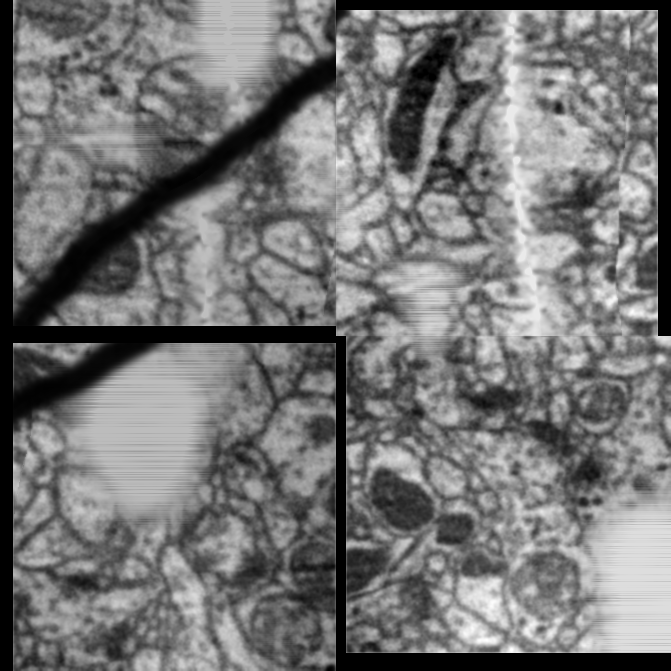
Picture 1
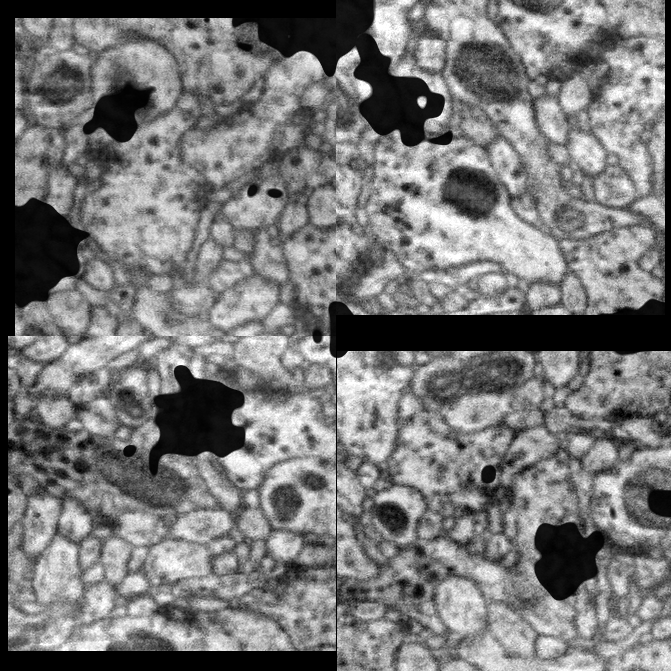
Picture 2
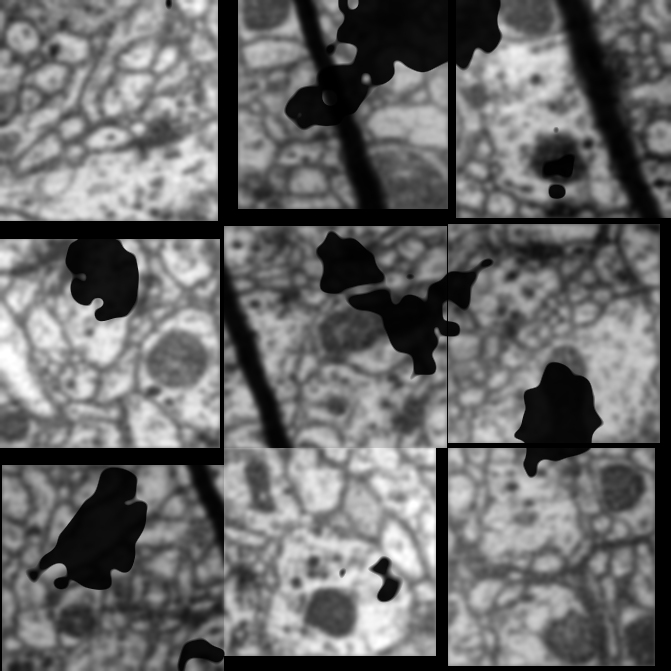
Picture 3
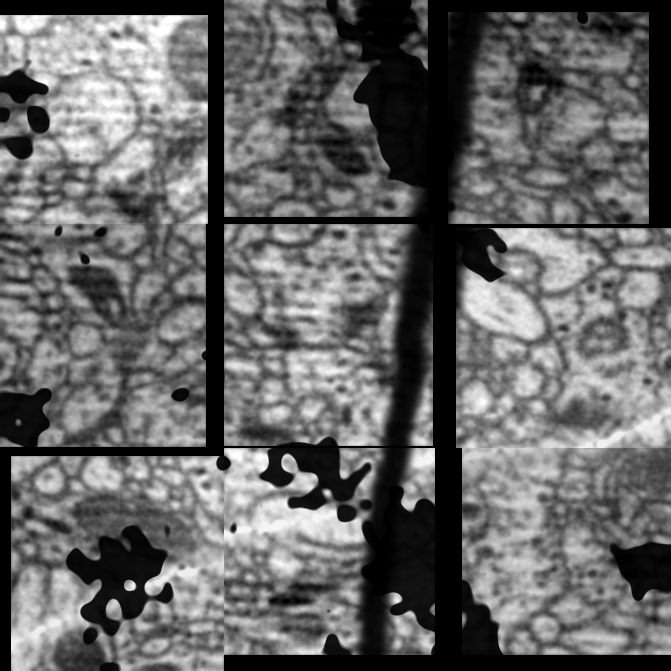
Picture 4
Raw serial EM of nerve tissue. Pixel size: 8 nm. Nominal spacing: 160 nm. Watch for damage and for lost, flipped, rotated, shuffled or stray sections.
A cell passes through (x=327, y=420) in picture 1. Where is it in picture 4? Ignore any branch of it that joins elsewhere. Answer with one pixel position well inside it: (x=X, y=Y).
(x=624, y=127)

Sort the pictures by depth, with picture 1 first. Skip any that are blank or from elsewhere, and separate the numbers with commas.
1, 4, 2, 3

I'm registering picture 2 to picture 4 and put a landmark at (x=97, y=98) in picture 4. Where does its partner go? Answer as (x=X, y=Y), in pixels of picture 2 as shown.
(x=147, y=80)

